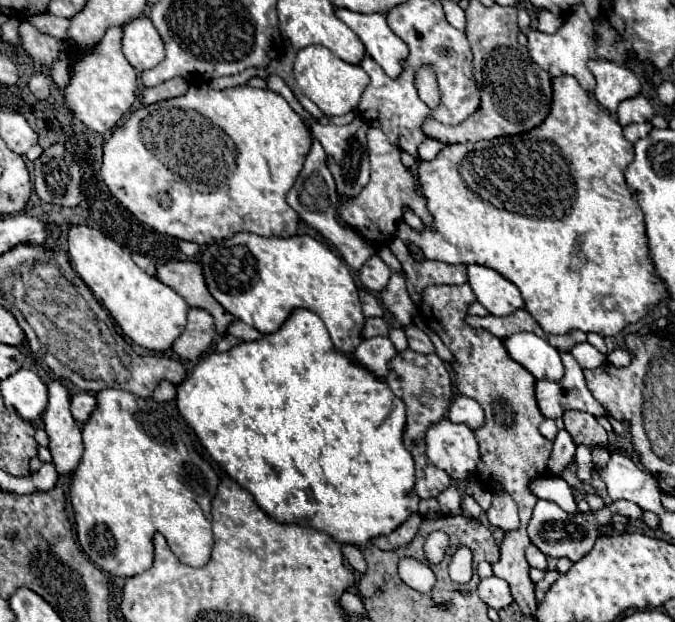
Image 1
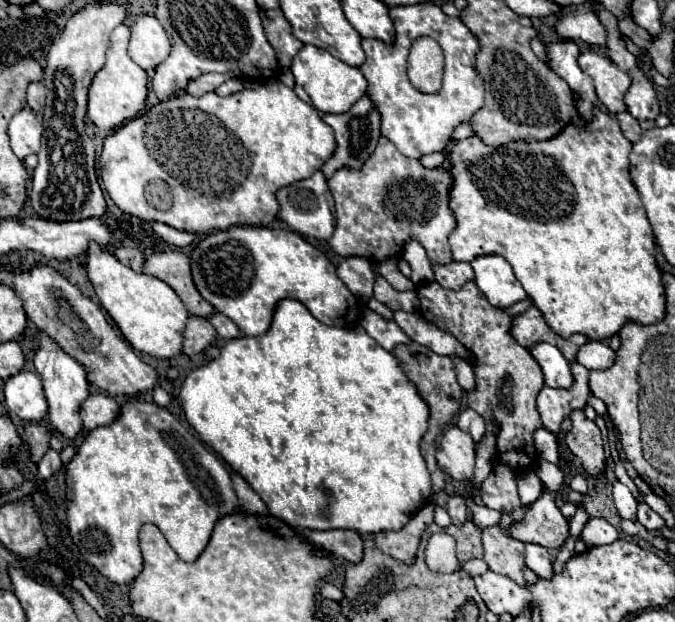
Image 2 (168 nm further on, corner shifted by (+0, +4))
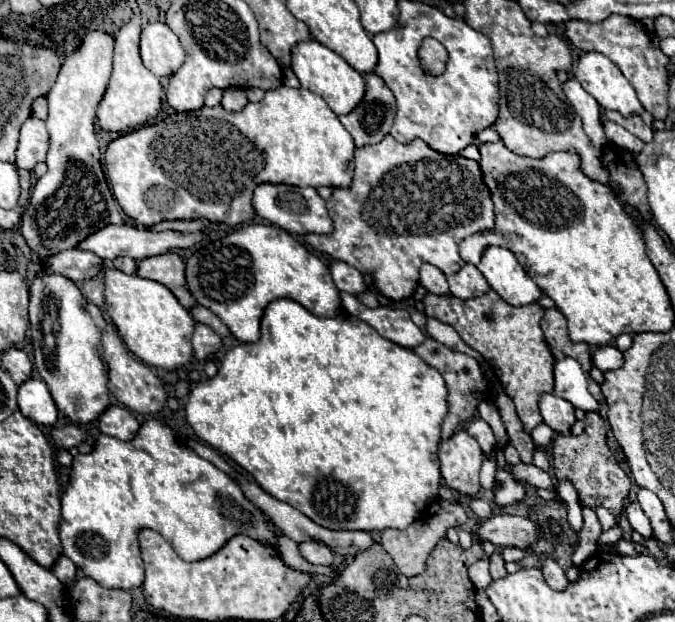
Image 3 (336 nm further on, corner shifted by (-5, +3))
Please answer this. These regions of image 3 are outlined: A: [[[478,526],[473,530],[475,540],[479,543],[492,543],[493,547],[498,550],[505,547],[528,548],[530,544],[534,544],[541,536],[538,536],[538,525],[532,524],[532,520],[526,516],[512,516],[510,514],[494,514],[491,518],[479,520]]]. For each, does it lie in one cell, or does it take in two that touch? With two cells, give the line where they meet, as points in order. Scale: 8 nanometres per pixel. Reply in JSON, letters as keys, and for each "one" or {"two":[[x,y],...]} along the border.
{"A":"one"}

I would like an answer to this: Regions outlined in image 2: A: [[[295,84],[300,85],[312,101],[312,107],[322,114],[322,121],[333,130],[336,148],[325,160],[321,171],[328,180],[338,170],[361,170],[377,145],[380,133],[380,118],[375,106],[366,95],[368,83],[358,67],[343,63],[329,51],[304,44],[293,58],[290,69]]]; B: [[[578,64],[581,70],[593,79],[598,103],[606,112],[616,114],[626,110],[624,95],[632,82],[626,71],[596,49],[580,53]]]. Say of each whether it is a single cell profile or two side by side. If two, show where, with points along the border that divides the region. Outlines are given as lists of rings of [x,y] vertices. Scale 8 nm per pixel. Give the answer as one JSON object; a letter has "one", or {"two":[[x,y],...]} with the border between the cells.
{"A":{"two":[[365,94],[343,112],[322,114]]},"B":"one"}

